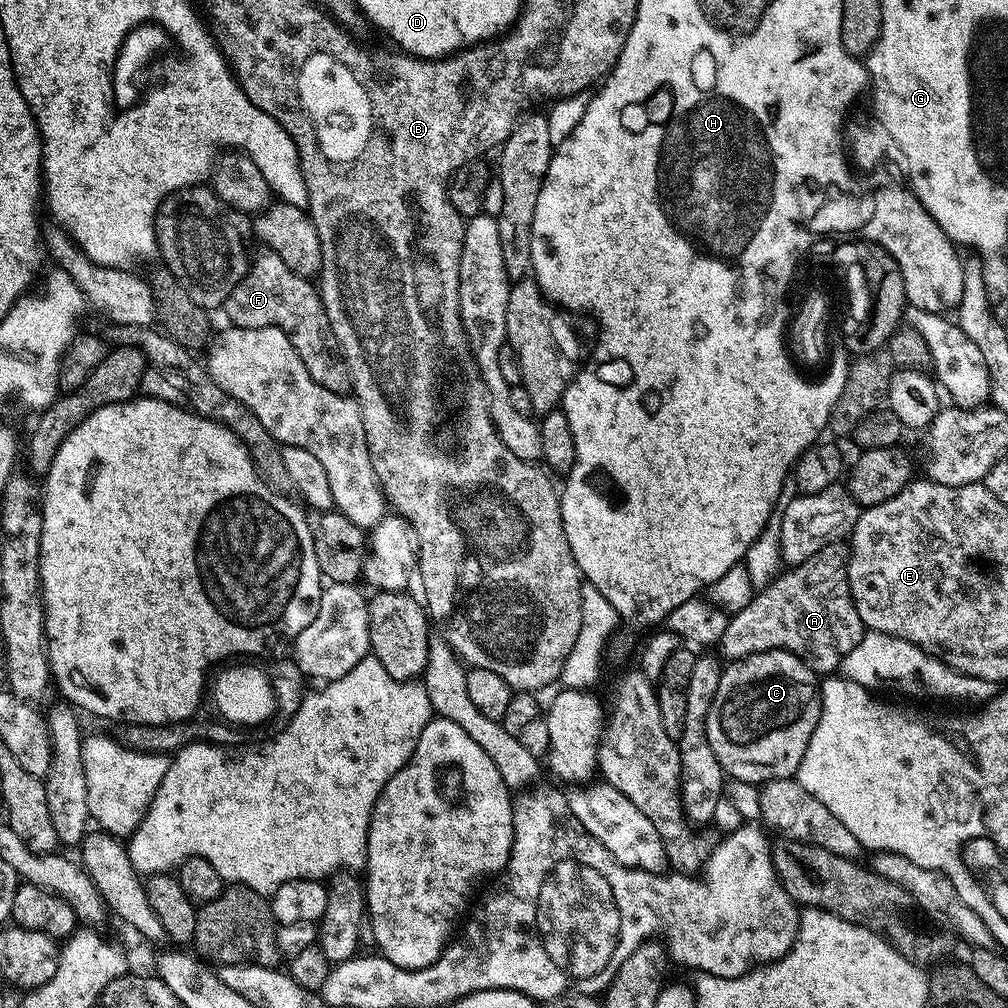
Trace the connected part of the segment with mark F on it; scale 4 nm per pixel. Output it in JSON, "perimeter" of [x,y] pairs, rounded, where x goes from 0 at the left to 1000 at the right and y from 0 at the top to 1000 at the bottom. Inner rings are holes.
{"perimeter":[[[265,248],[259,251],[255,258],[253,255],[247,261],[246,270],[224,296],[220,310],[236,325],[280,327],[288,335],[292,347],[296,347],[312,379],[323,383],[323,387],[331,387],[331,391],[348,390],[349,372],[345,360],[341,358],[337,340],[329,330],[316,285],[307,275],[297,274],[288,264],[284,264],[284,260],[276,252]]]}

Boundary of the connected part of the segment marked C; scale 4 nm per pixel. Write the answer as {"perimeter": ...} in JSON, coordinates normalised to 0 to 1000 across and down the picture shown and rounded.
{"perimeter":[[[780,645],[749,647],[739,655],[717,660],[712,688],[700,708],[700,732],[716,760],[719,771],[757,780],[763,774],[780,774],[789,771],[800,740],[804,740],[804,728],[812,720],[813,711],[813,688],[812,671],[793,651]]]}

